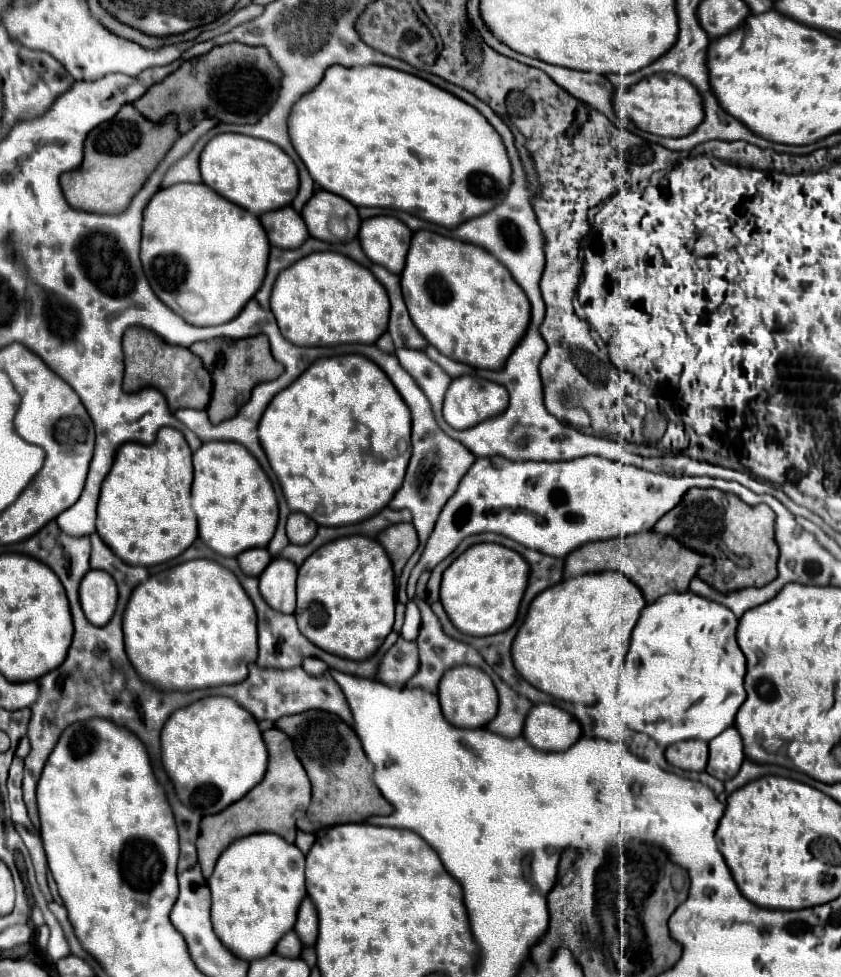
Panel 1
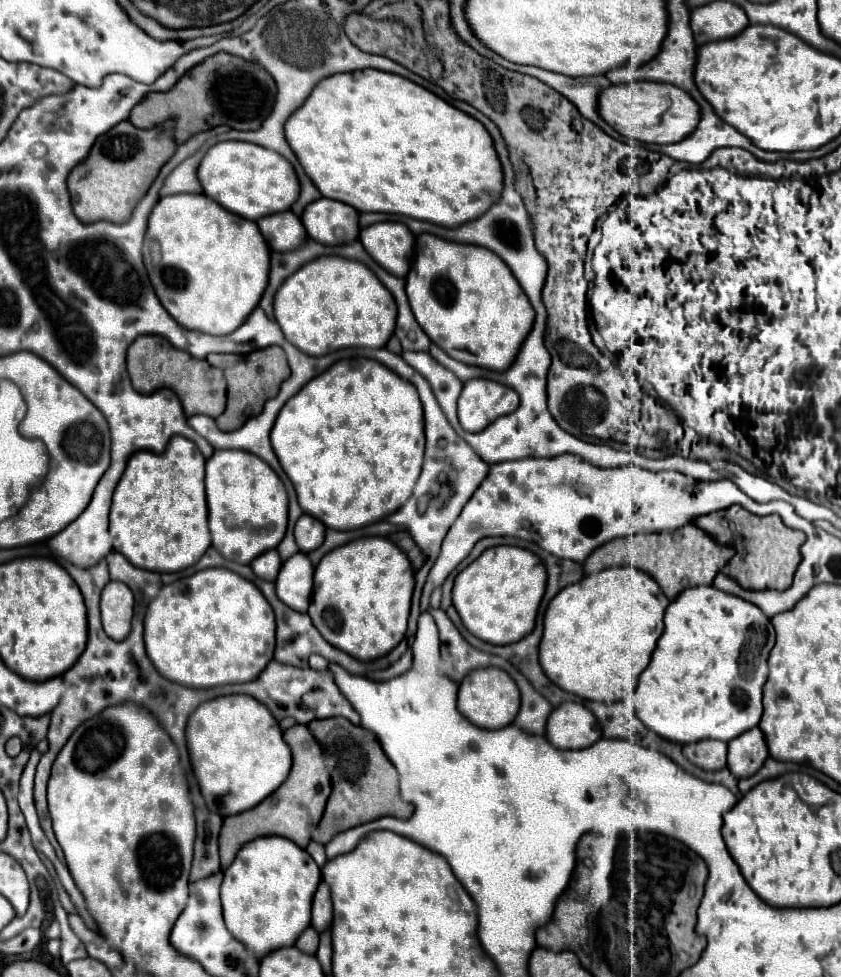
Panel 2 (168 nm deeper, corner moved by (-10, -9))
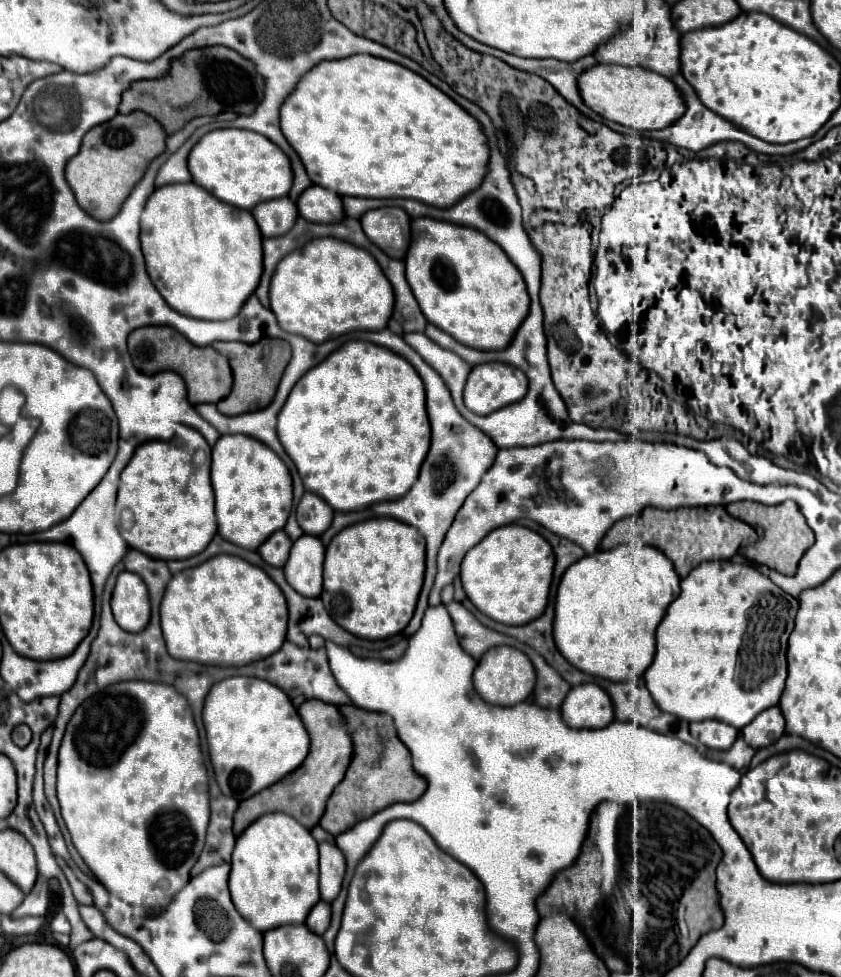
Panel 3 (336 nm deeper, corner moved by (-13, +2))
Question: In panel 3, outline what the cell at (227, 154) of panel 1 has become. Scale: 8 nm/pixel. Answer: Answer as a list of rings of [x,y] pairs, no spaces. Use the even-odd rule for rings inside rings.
[[[214,129],[206,133],[188,155],[188,171],[196,185],[238,209],[252,209],[262,201],[284,197],[292,187],[292,169],[284,151],[264,135],[244,129]]]

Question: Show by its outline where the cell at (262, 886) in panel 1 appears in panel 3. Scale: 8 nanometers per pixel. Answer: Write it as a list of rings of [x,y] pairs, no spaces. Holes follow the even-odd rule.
[[[262,815],[236,841],[232,853],[230,893],[238,913],[252,921],[262,933],[288,923],[304,923],[312,905],[320,901],[318,843],[292,815]]]

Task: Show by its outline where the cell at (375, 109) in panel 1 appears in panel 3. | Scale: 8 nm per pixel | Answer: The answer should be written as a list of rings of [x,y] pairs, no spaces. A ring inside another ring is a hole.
[[[372,55],[322,61],[316,69],[310,69],[292,95],[284,99],[280,129],[302,159],[312,183],[324,185],[342,197],[404,197],[446,209],[480,187],[488,169],[490,149],[478,121],[470,113],[418,73]]]

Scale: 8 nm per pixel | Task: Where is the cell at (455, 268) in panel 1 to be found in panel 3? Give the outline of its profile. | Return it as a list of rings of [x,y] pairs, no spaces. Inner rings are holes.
[[[430,217],[412,219],[406,279],[426,319],[472,349],[504,349],[528,315],[530,297],[520,271],[500,245],[472,227]]]

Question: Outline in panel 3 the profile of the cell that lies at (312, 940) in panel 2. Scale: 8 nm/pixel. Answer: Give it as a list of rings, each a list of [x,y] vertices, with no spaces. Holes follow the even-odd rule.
[[[318,901],[318,905],[312,907],[312,911],[306,917],[306,925],[308,929],[312,929],[316,935],[322,935],[328,925],[330,925],[330,917],[332,917],[332,907],[326,901]]]

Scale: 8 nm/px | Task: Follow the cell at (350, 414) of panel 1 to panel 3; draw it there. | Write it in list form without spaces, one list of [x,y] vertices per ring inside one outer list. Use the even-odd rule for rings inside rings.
[[[348,341],[346,345],[336,349],[332,355],[328,355],[328,359],[324,359],[320,365],[312,367],[294,385],[286,405],[282,407],[282,411],[278,415],[278,437],[280,437],[280,443],[284,445],[286,453],[290,455],[290,459],[296,463],[300,477],[304,473],[302,481],[304,481],[306,491],[320,495],[324,501],[328,501],[328,505],[332,509],[336,509],[336,511],[358,511],[358,509],[364,509],[364,507],[380,503],[380,501],[398,499],[402,495],[406,495],[410,491],[410,487],[414,485],[414,481],[418,479],[420,465],[422,465],[422,461],[424,461],[424,457],[430,449],[430,423],[428,423],[428,415],[426,415],[426,395],[424,395],[422,379],[420,379],[418,371],[398,353],[384,349],[380,345],[368,343],[368,341]]]

